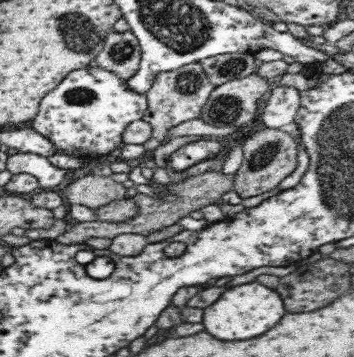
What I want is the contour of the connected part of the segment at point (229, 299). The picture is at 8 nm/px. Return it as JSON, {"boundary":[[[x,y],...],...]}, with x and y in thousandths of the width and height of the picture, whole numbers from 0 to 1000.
{"boundary":[[[695,793],[644,810],[605,854],[576,866],[576,916],[610,950],[684,955],[684,950],[734,944],[740,933],[768,922],[797,888],[802,888],[802,854],[797,854],[797,832],[780,815],[734,793]]]}

